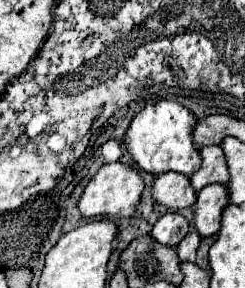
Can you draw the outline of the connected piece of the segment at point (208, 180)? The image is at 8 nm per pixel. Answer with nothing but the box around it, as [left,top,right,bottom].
[190,147,228,191]

